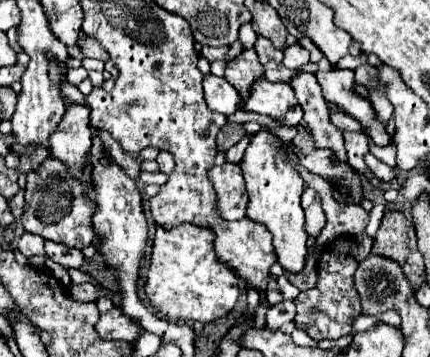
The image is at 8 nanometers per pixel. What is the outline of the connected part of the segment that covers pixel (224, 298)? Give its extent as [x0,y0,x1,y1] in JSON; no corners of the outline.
[145,223,239,323]

